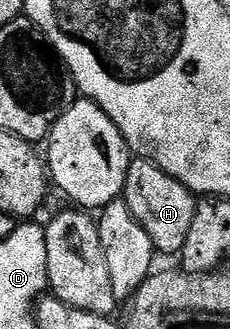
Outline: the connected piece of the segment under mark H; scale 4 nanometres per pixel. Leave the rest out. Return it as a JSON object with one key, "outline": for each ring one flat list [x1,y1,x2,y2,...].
{"outline":[[134,159,128,167,128,179,122,197,140,227,148,231,148,239,152,239,159,254,181,254,184,239,188,239,188,231,192,228,192,215,196,215,196,197,187,185,168,175,168,171,161,169,155,161]]}

